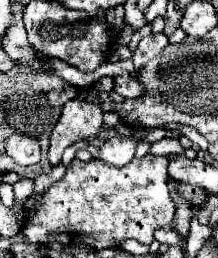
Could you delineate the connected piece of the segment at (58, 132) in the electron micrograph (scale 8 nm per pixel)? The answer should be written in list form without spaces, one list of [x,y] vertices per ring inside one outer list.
[[[99,99],[67,101],[51,133],[51,147],[49,147],[51,165],[61,163],[61,155],[69,145],[83,141],[83,139],[97,137],[101,131],[99,129],[101,125],[103,125],[103,111],[101,111]]]

